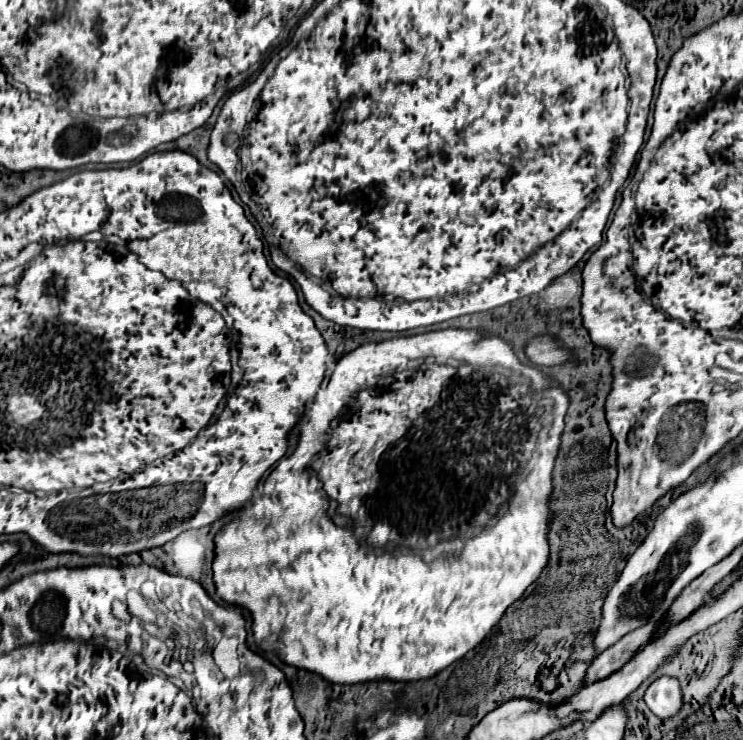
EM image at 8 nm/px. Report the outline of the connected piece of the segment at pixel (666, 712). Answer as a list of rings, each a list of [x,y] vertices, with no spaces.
[[[661,676],[645,692],[645,704],[657,718],[671,718],[683,708],[683,692],[677,678]]]

